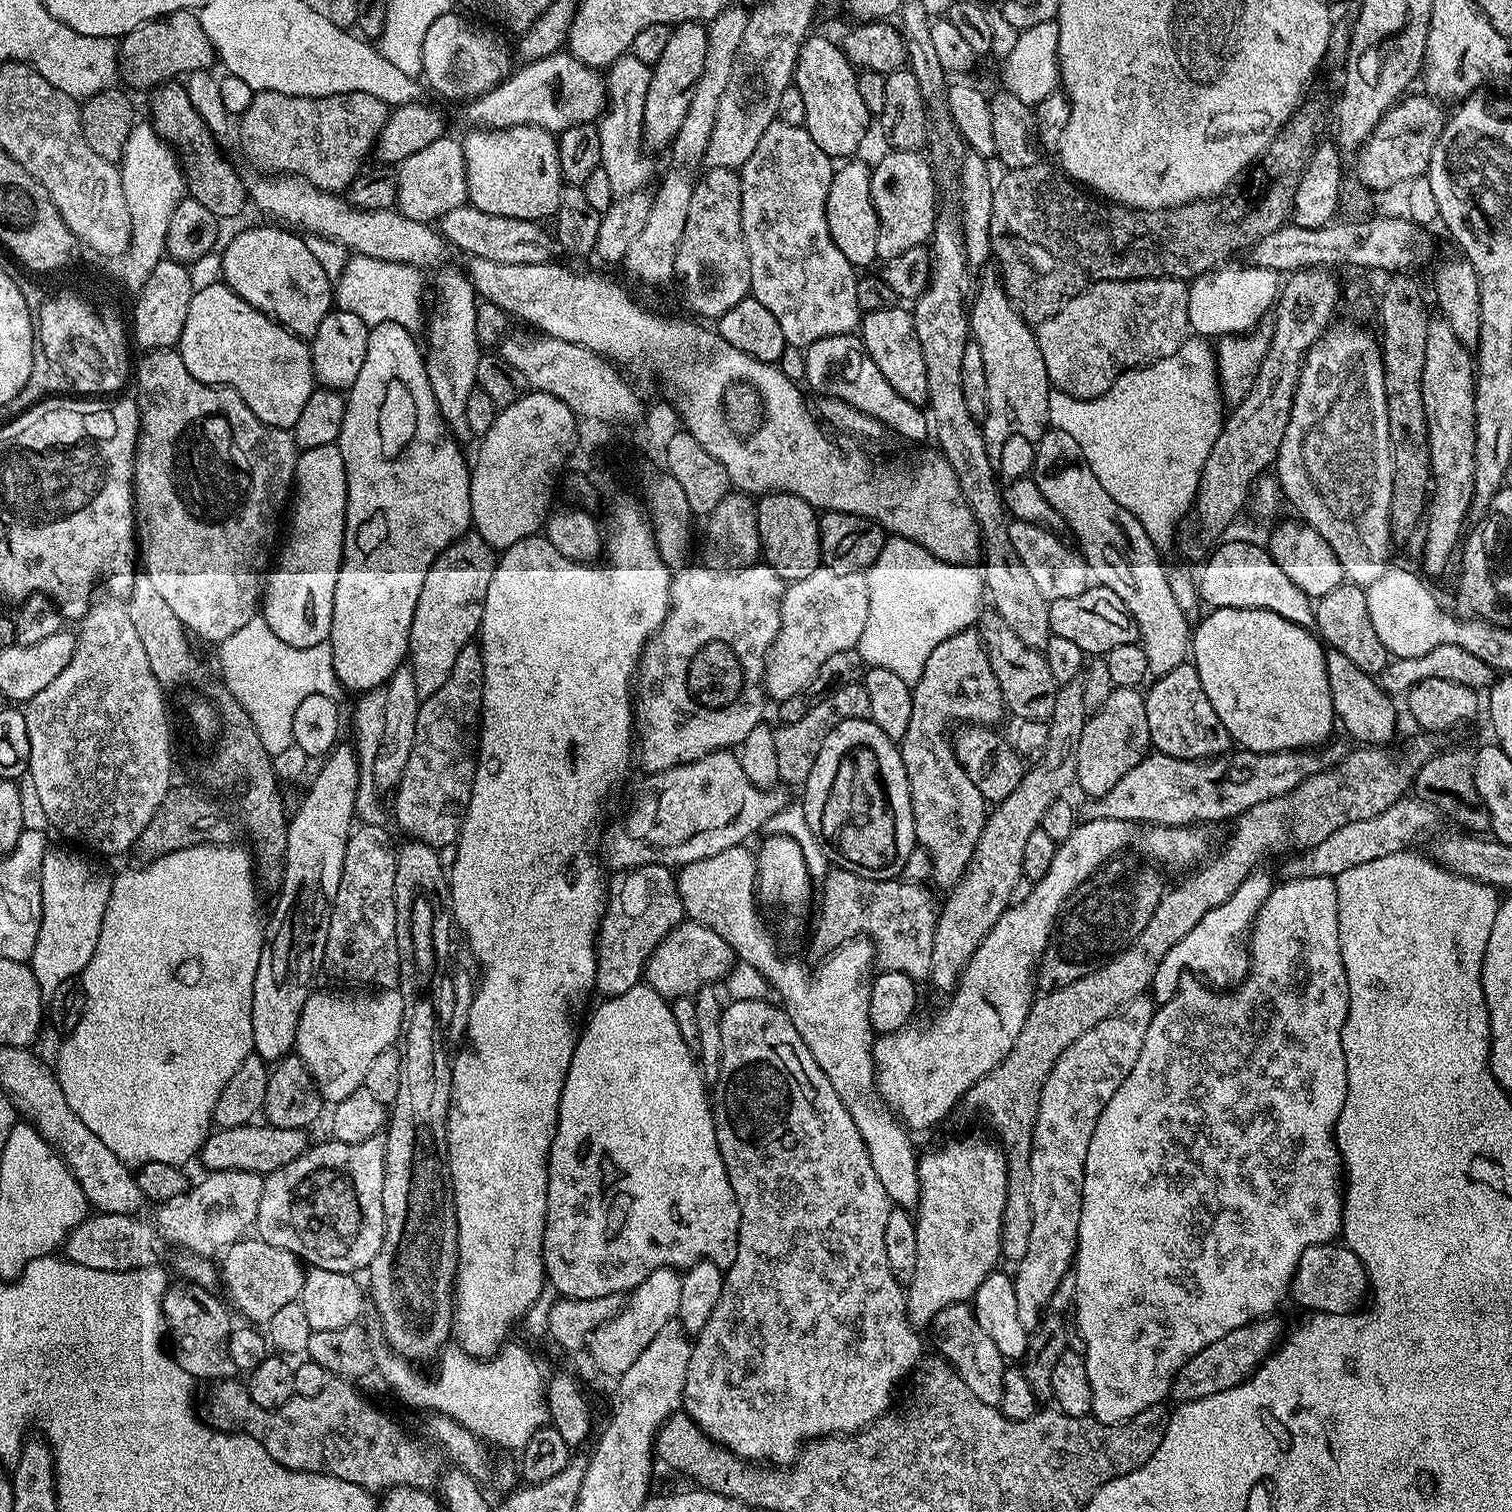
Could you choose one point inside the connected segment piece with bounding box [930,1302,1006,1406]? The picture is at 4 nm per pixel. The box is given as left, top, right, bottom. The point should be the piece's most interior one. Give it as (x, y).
(960, 1339)

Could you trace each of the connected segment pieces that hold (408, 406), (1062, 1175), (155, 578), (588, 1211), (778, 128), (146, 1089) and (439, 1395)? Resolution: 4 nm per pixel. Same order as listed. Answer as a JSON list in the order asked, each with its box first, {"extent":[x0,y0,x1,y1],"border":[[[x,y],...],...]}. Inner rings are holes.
[{"extent":[327,322,472,694],"border":[[[382,322],[381,324],[371,325],[368,333],[368,345],[366,346],[366,362],[362,362],[362,371],[359,372],[358,378],[354,382],[354,386],[349,388],[346,393],[346,418],[342,418],[342,434],[338,441],[342,450],[342,462],[346,466],[346,486],[348,487],[348,497],[346,498],[346,518],[344,519],[344,557],[340,563],[338,570],[338,586],[334,586],[334,610],[332,611],[332,625],[330,626],[330,634],[327,643],[332,645],[332,657],[334,658],[334,672],[340,680],[341,689],[348,688],[355,694],[363,694],[373,690],[380,690],[387,685],[389,678],[399,670],[401,664],[405,663],[408,655],[408,639],[410,638],[410,622],[414,622],[414,606],[418,606],[418,594],[422,594],[422,582],[426,582],[426,574],[430,570],[430,566],[438,558],[438,554],[442,554],[442,550],[446,550],[446,546],[450,546],[460,536],[465,535],[469,531],[472,524],[471,506],[470,506],[470,464],[464,461],[464,456],[460,453],[457,437],[453,436],[448,425],[444,423],[444,419],[440,416],[438,410],[438,402],[434,400],[434,390],[430,388],[430,378],[426,376],[426,366],[424,365],[424,352],[416,345],[417,337],[413,333],[406,331],[402,326],[398,326],[394,322]]]},{"extent":[1014,994,1157,1334],"border":[[[1145,994],[1134,998],[1125,1008],[1121,1008],[1110,1018],[1098,1022],[1094,1030],[1086,1030],[1078,1042],[1074,1042],[1054,1062],[1050,1074],[1040,1091],[1040,1101],[1036,1111],[1036,1125],[1032,1135],[1032,1153],[1030,1154],[1030,1210],[1032,1211],[1032,1229],[1030,1246],[1026,1258],[1022,1258],[1014,1268],[1014,1298],[1018,1298],[1018,1319],[1031,1334],[1040,1324],[1044,1308],[1050,1302],[1054,1290],[1069,1275],[1076,1259],[1078,1232],[1082,1218],[1082,1182],[1086,1166],[1086,1150],[1090,1150],[1090,1138],[1094,1138],[1094,1126],[1106,1110],[1106,1102],[1114,1098],[1118,1086],[1126,1082],[1126,1074],[1134,1070],[1138,1054],[1142,1054],[1142,1042],[1146,1042],[1146,1030],[1154,1018],[1157,1005],[1151,995]]]},{"extent":[132,348,298,642],"border":[[[153,348],[145,351],[141,356],[144,357],[134,364],[134,384],[136,380],[134,399],[136,408],[140,411],[140,438],[132,461],[132,478],[138,513],[138,552],[142,560],[144,556],[142,572],[150,578],[152,585],[159,590],[160,597],[170,605],[170,610],[174,610],[176,617],[182,621],[193,637],[201,636],[204,640],[219,642],[230,638],[230,634],[234,634],[237,630],[242,630],[242,626],[246,626],[246,622],[255,618],[261,607],[262,585],[266,579],[270,557],[273,555],[272,543],[275,542],[276,531],[280,528],[280,515],[283,512],[285,515],[286,505],[294,488],[298,455],[296,439],[289,429],[275,428],[261,422],[254,414],[254,410],[246,406],[244,399],[233,388],[207,384],[194,378],[194,374],[186,370],[179,351],[170,348]]]},{"extent":[544,982,740,1300],"border":[[[644,982],[635,984],[633,988],[626,990],[626,994],[610,996],[599,1002],[601,1004],[596,1009],[595,1007],[591,1009],[577,1039],[574,1058],[570,1058],[570,1070],[562,1086],[558,1126],[548,1155],[548,1213],[544,1227],[544,1271],[547,1283],[555,1287],[561,1297],[570,1300],[627,1294],[639,1286],[654,1270],[666,1267],[687,1270],[700,1260],[709,1260],[714,1262],[714,1266],[727,1270],[738,1254],[740,1211],[734,1198],[734,1190],[730,1186],[730,1178],[726,1174],[726,1166],[718,1150],[710,1092],[700,1074],[700,1065],[693,1049],[686,1046],[682,1033],[678,1030],[678,1022],[674,1022],[671,1003]]]},{"extent":[738,122,862,350],"border":[[[779,122],[766,126],[766,134],[762,134],[762,139],[758,141],[754,154],[750,154],[750,158],[738,170],[742,186],[742,234],[746,242],[746,254],[750,258],[750,286],[752,287],[750,295],[758,302],[762,302],[762,306],[766,306],[766,310],[770,310],[770,314],[774,314],[774,318],[778,318],[778,326],[782,326],[785,345],[792,345],[803,350],[807,349],[808,345],[827,336],[855,333],[862,319],[858,306],[857,269],[853,268],[850,262],[846,262],[842,250],[838,250],[838,246],[834,244],[834,238],[830,238],[830,226],[826,222],[826,194],[830,194],[833,171],[833,157],[818,150],[818,142],[814,142],[814,138],[810,138],[810,134],[805,128],[786,126]]]},{"extent":[54,844,265,1166],"border":[[[199,844],[193,848],[186,850],[178,850],[166,854],[157,860],[149,860],[143,866],[136,866],[133,872],[124,872],[118,875],[112,882],[112,893],[110,894],[110,902],[106,906],[106,914],[102,918],[102,934],[98,934],[98,946],[94,946],[94,954],[90,958],[90,962],[85,966],[82,973],[82,983],[84,993],[86,994],[86,1002],[84,1003],[84,1013],[78,1022],[78,1026],[69,1036],[63,1037],[64,1045],[60,1048],[60,1053],[56,1056],[56,1064],[54,1063],[54,1071],[56,1080],[61,1084],[62,1094],[65,1095],[66,1102],[69,1103],[71,1110],[78,1116],[96,1134],[102,1142],[106,1144],[129,1166],[139,1166],[149,1164],[150,1162],[166,1162],[177,1166],[187,1165],[187,1160],[197,1155],[200,1147],[208,1141],[210,1129],[213,1127],[212,1111],[218,1102],[218,1094],[222,1094],[222,1090],[226,1086],[226,1082],[230,1082],[234,1078],[234,1070],[238,1070],[238,1066],[242,1066],[242,1062],[246,1062],[246,1058],[253,1055],[252,1047],[252,999],[254,998],[254,974],[258,974],[258,958],[262,954],[262,946],[264,945],[264,929],[265,921],[260,920],[260,904],[256,901],[256,888],[252,885],[252,876],[254,880],[254,860],[247,851],[244,852],[237,846],[221,846],[218,844]]]},{"extent":[376,1343,549,1450],"border":[[[505,1343],[495,1356],[487,1358],[473,1358],[459,1350],[453,1351],[453,1356],[441,1355],[440,1369],[432,1377],[415,1372],[411,1361],[403,1356],[380,1354],[376,1357],[376,1372],[400,1395],[402,1403],[412,1408],[429,1408],[432,1414],[449,1416],[458,1426],[470,1430],[489,1445],[497,1444],[500,1448],[519,1450],[526,1446],[526,1442],[530,1442],[531,1435],[549,1423],[548,1397],[546,1380],[540,1377],[539,1366],[532,1361],[531,1354],[522,1345],[512,1343]]]}]

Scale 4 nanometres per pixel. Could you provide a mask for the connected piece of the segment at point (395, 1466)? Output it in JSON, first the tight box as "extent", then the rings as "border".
{"extent":[208,1378,434,1494],"border":[[[343,1378],[333,1379],[327,1386],[326,1390],[322,1390],[322,1394],[314,1394],[314,1398],[302,1398],[295,1395],[290,1402],[286,1402],[286,1406],[282,1406],[278,1410],[262,1410],[262,1406],[254,1406],[254,1402],[250,1398],[247,1387],[243,1383],[239,1384],[239,1379],[217,1380],[211,1385],[212,1388],[208,1392],[208,1416],[209,1421],[214,1422],[215,1427],[220,1430],[232,1430],[253,1436],[257,1442],[266,1450],[266,1454],[270,1454],[270,1458],[274,1458],[274,1462],[278,1462],[282,1466],[286,1466],[295,1472],[321,1472],[324,1476],[333,1476],[334,1478],[342,1478],[342,1482],[354,1482],[354,1486],[364,1488],[373,1494],[383,1494],[389,1488],[397,1488],[398,1486],[410,1486],[411,1488],[431,1489],[434,1484],[434,1476],[432,1480],[432,1460],[424,1453],[424,1448],[411,1436],[410,1433],[404,1432],[404,1428],[391,1416],[388,1412],[383,1412],[376,1404],[371,1404],[362,1393],[359,1392],[355,1383],[349,1382]]]}

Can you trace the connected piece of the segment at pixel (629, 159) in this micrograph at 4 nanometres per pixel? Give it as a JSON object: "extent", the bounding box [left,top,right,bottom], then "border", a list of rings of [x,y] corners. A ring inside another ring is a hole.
{"extent":[597,52,654,198],"border":[[[631,52],[620,55],[609,65],[606,74],[608,105],[597,123],[602,147],[600,164],[609,175],[610,186],[618,198],[647,187],[654,172],[653,162],[640,150],[644,144],[645,102],[651,77],[651,67],[634,58]]]}

